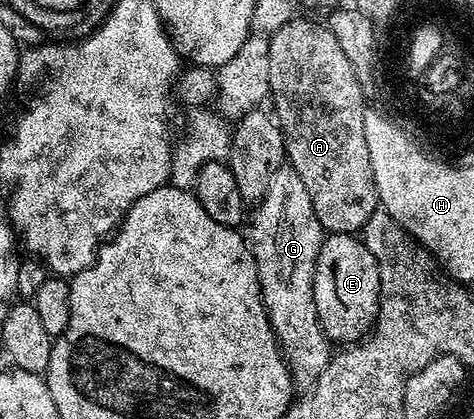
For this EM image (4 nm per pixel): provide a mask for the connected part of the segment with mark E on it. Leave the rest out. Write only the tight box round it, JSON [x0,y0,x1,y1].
[313,232,380,346]

